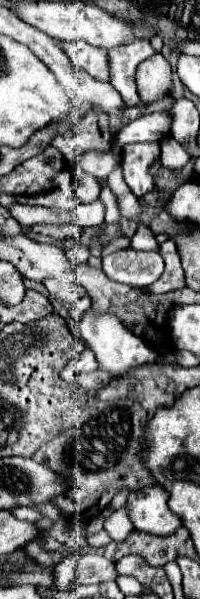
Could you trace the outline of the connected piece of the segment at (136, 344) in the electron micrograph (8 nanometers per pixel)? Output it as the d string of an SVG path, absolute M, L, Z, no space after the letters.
M87 309L79 321L79 331L81 331L81 337L87 343L87 347L93 349L93 353L99 361L99 369L109 371L109 375L113 375L113 377L129 371L129 367L153 363L159 359L159 353L155 349L151 349L141 337L137 337L129 329L125 329L121 319L109 311L97 313L93 309Z

